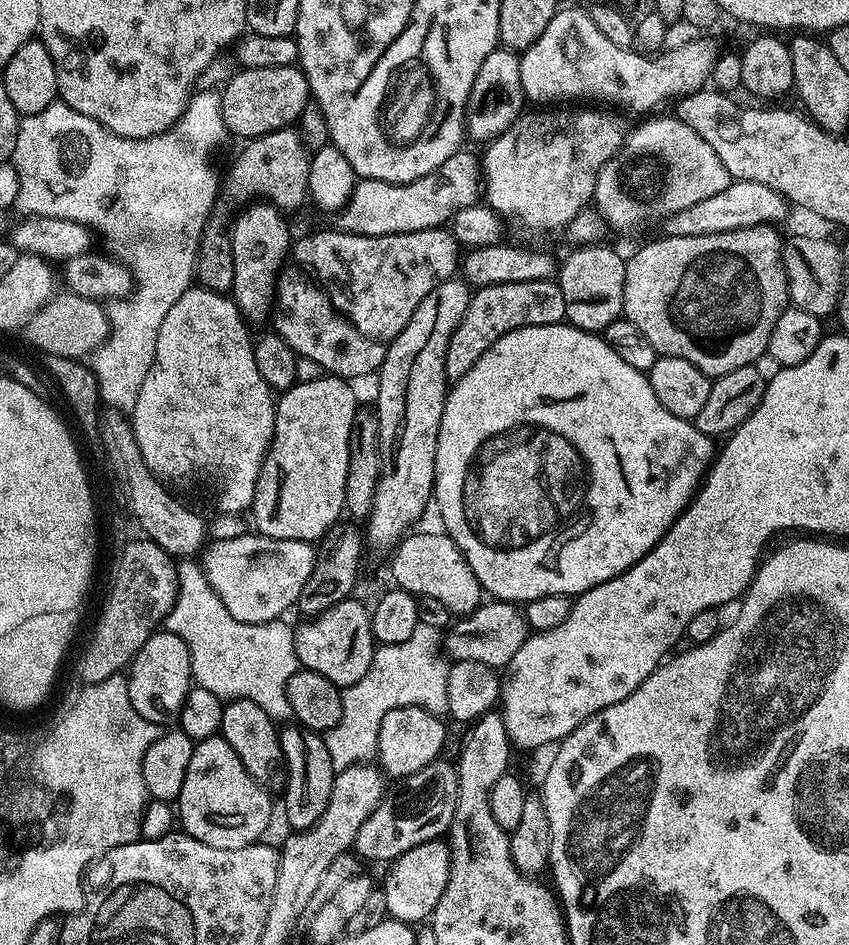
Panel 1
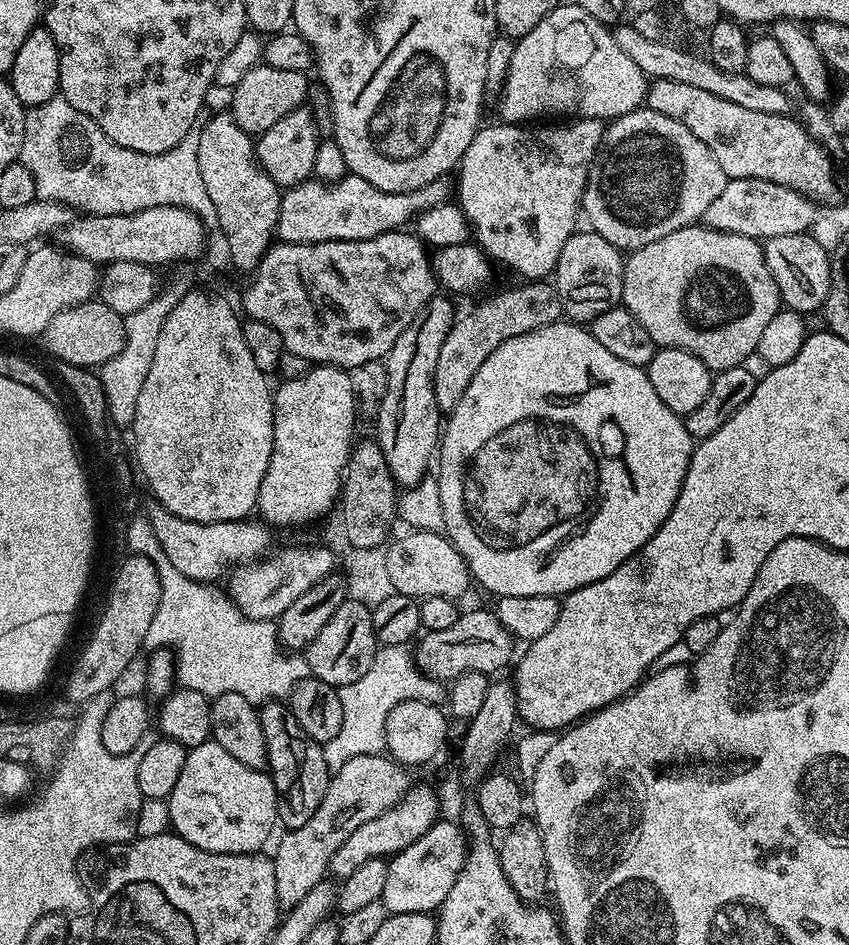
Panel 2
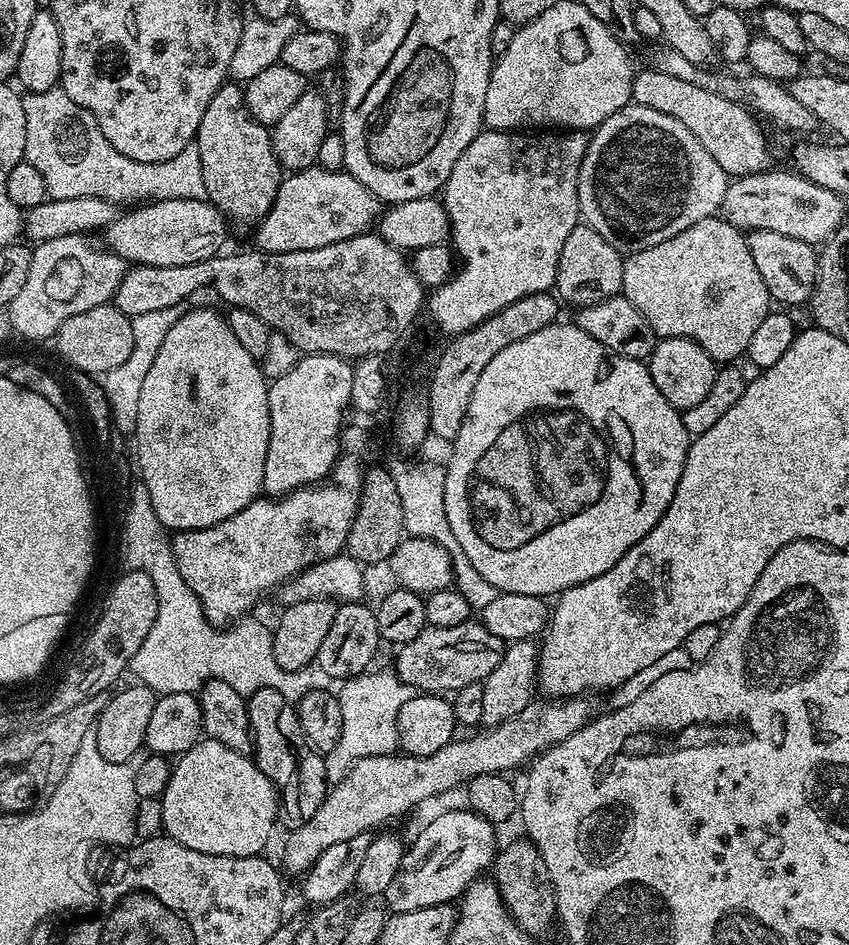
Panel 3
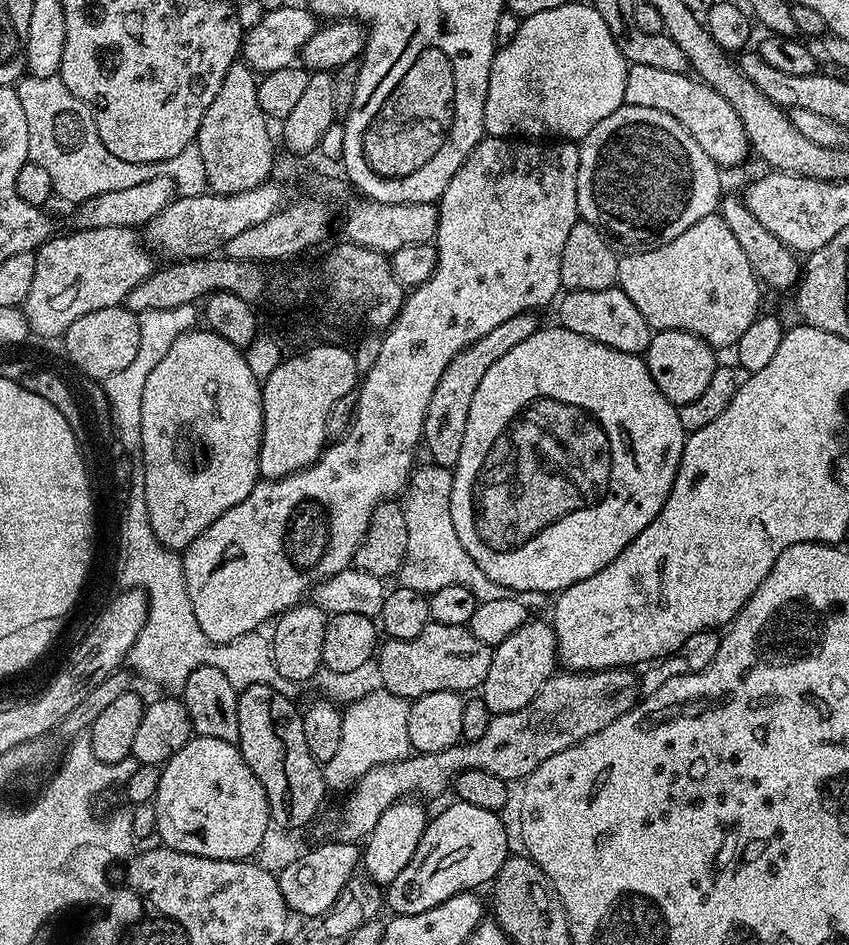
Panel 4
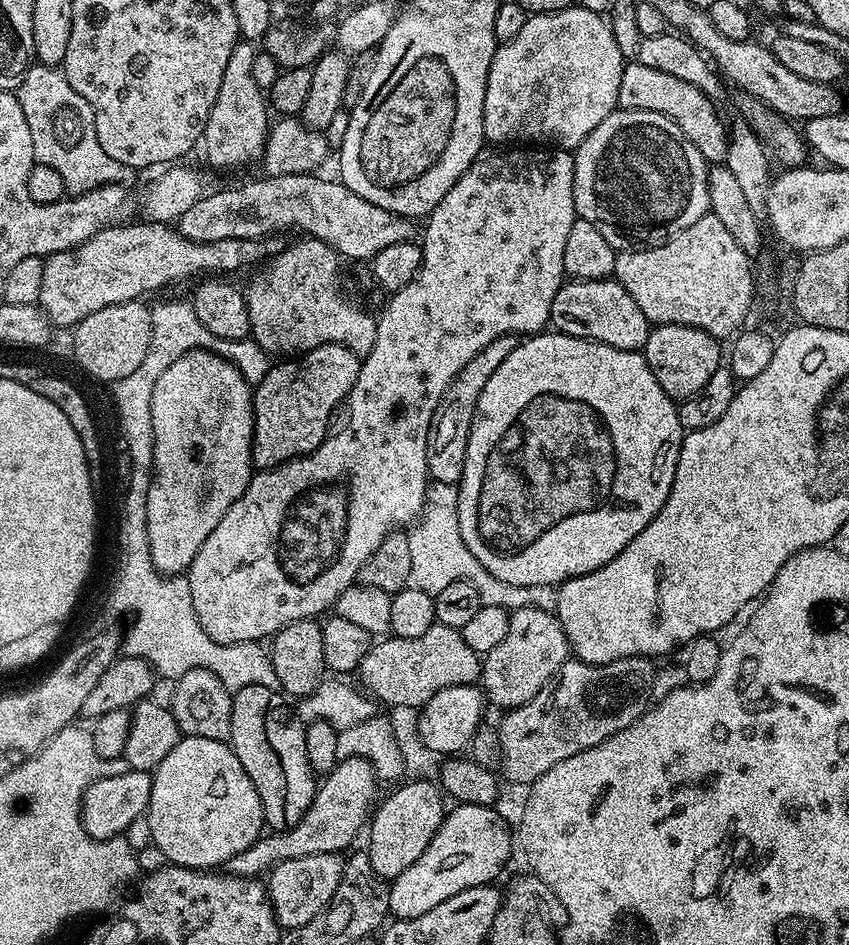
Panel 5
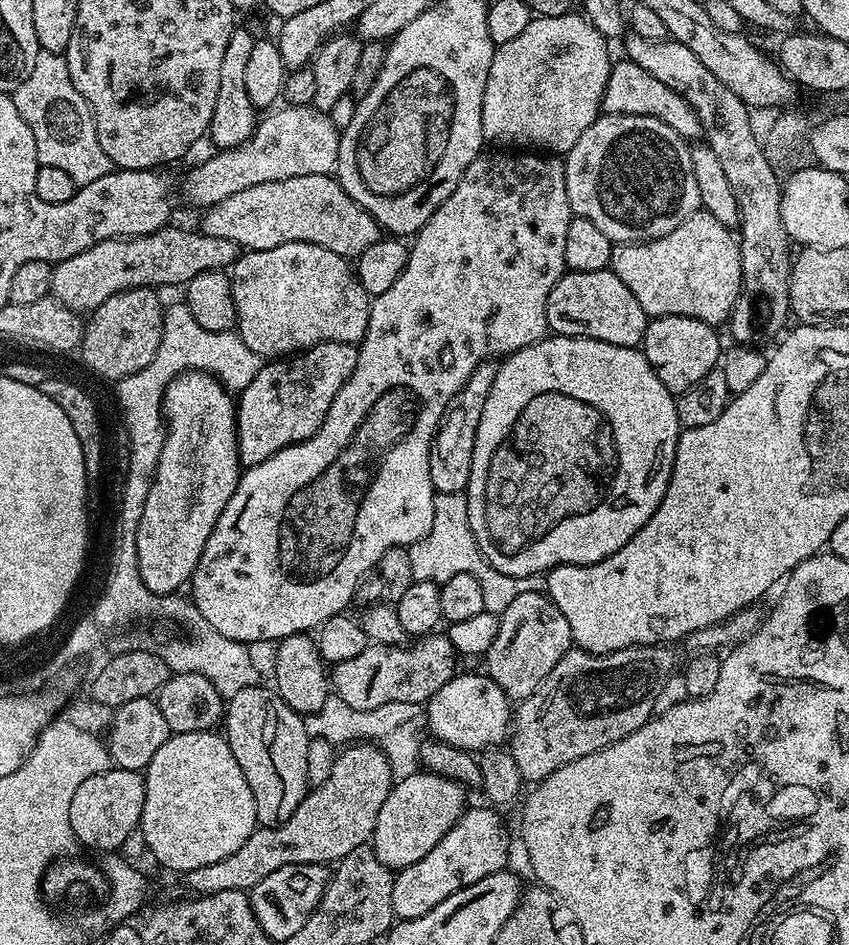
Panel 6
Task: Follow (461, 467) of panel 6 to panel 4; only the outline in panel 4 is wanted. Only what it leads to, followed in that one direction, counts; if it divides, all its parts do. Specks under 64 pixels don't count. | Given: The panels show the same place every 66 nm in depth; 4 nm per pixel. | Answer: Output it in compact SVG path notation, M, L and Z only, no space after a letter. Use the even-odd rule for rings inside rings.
M523 312L514 314L507 322L501 322L490 330L490 334L478 338L478 342L471 344L466 350L462 350L442 370L442 378L438 378L438 386L434 386L434 394L430 394L430 406L424 423L422 437L423 447L428 447L431 463L446 469L453 469L458 462L458 450L462 450L462 438L466 434L466 418L470 418L470 402L474 398L474 390L478 390L478 382L482 382L486 370L506 354L506 350L514 350L518 342L526 342L530 334L534 334L542 327L536 312Z

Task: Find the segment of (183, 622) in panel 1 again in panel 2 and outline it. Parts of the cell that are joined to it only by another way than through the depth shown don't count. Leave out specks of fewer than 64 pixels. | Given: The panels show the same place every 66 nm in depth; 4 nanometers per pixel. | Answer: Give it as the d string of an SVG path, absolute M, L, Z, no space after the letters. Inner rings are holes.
M168 564L157 568L158 578L164 576L164 604L158 602L154 622L146 630L144 648L174 650L175 679L181 688L198 690L209 698L242 694L242 698L253 702L283 701L297 672L295 662L287 660L292 658L280 646L276 624L250 618L221 589L220 593L219 587L200 584L186 574L176 576L173 569Z

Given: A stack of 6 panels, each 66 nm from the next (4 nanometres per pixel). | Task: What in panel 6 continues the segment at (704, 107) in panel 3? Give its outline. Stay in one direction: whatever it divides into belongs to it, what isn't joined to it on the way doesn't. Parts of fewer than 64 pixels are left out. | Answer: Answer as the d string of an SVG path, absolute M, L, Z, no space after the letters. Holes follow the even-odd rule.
M620 58L613 63L612 77L606 82L603 111L610 116L653 116L658 122L666 122L685 140L692 142L701 135L700 123L694 110L677 92L664 86L646 70L637 68L633 60Z

